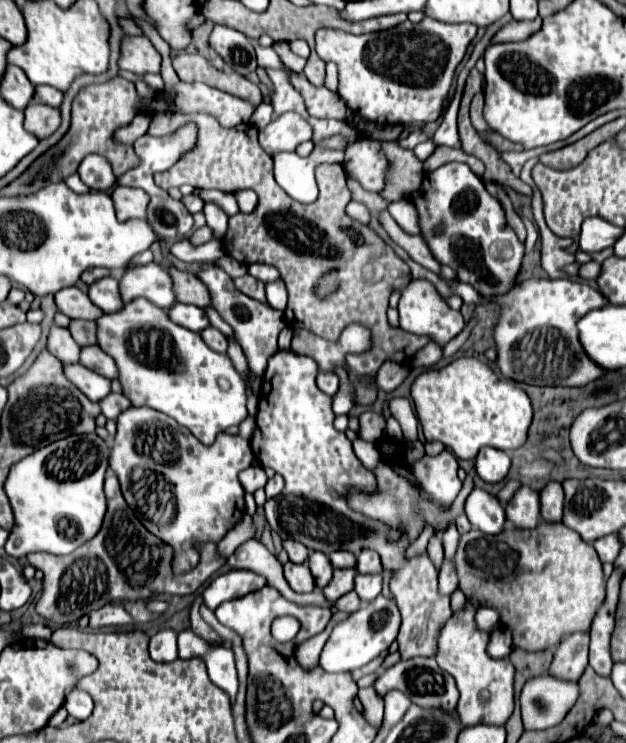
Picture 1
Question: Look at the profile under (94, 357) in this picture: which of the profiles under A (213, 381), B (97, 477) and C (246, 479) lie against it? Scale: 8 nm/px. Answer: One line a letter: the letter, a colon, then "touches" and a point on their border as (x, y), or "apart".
A: touches (112, 359)
B: apart
C: apart

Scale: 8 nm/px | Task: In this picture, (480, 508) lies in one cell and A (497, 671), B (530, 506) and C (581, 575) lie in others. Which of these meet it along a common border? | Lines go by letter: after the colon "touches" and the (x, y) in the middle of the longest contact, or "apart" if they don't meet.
A: apart
B: touches (505, 515)
C: touches (490, 534)

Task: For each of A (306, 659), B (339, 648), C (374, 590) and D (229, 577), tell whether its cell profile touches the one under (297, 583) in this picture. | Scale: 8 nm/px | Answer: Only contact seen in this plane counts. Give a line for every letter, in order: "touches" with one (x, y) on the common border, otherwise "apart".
A: apart
B: apart
C: apart
D: apart

